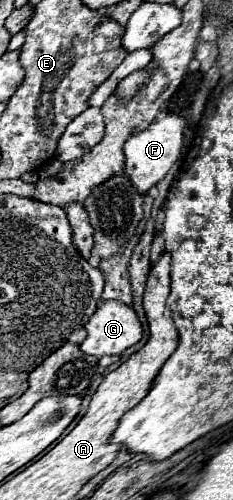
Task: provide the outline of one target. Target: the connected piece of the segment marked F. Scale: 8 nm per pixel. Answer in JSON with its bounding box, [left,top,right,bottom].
[125,114,185,194]

